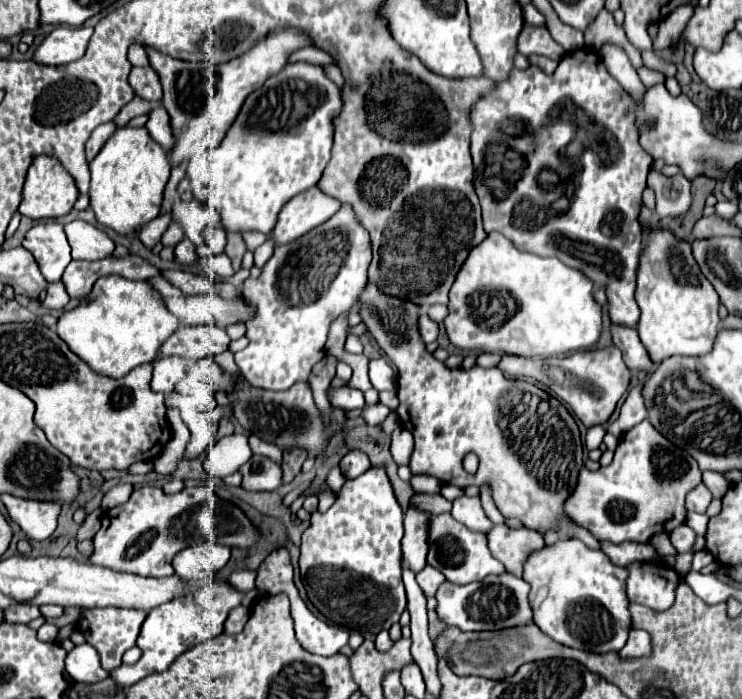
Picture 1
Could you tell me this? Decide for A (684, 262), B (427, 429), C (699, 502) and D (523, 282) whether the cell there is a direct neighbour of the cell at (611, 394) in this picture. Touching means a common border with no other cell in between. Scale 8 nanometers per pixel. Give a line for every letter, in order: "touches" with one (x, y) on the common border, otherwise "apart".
A: apart
B: touches (538, 387)
C: apart
D: touches (548, 356)

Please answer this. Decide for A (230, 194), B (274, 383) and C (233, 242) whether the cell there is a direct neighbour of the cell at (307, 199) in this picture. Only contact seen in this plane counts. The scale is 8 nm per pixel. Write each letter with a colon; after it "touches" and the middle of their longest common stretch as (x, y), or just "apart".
A: touches (286, 203)
B: touches (312, 228)
C: apart

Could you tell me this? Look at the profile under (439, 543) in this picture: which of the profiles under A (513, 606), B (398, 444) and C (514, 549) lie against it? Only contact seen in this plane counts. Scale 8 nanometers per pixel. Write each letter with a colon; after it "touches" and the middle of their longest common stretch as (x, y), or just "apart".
A: touches (473, 581)
B: apart
C: touches (492, 554)

